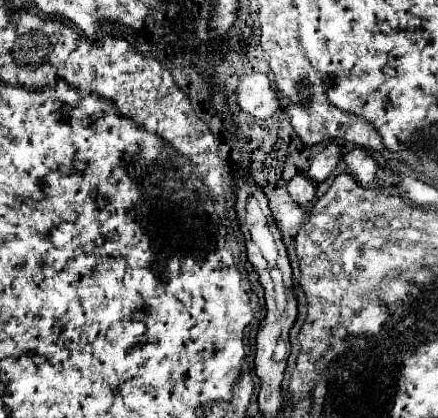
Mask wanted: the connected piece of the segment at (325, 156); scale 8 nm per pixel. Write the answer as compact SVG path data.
M330 143L326 145L312 161L310 161L310 169L308 169L308 177L314 181L324 181L338 165L340 161L340 147Z

